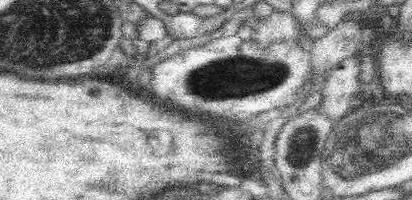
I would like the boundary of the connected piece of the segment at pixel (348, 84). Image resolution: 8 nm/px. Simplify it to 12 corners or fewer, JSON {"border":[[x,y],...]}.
{"border":[[358,55],[331,68],[317,115],[337,120],[365,86]]}

